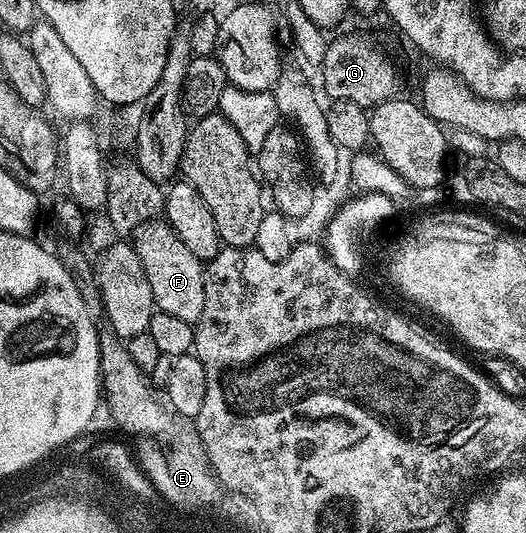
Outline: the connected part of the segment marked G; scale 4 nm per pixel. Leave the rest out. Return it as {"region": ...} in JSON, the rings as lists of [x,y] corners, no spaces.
{"region":[[[340,36],[337,40],[333,39],[324,55],[322,71],[324,71],[323,91],[328,91],[333,101],[345,100],[356,103],[362,109],[371,110],[377,104],[391,100],[399,93],[396,91],[400,88],[400,72],[392,65],[391,58],[382,49],[375,48],[370,41],[363,40],[360,36]]]}

